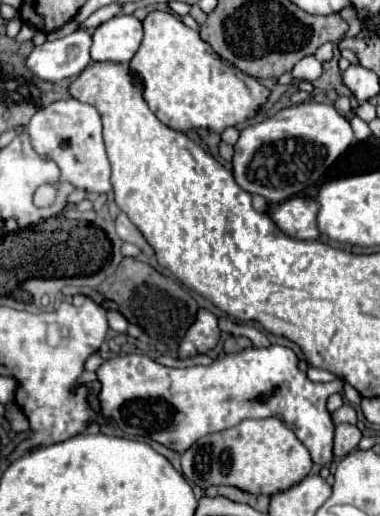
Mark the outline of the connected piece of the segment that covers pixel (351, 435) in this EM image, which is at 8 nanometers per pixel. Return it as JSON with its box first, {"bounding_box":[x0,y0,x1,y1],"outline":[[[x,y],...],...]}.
{"bounding_box":[334,423,362,457],"outline":[[[342,423],[334,431],[334,455],[344,457],[348,455],[354,447],[358,447],[358,441],[362,439],[362,431],[356,425]]]}

